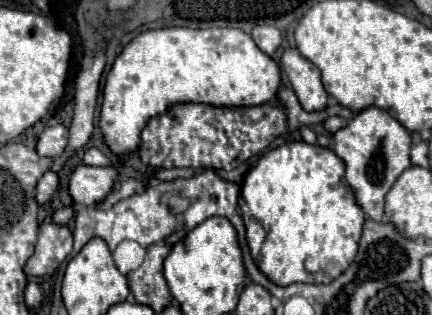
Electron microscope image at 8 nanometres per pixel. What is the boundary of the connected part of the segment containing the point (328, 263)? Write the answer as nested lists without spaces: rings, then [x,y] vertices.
[[[303,140],[285,142],[265,152],[257,166],[249,170],[241,186],[241,216],[247,228],[247,244],[259,270],[279,286],[293,282],[329,284],[353,262],[365,222],[365,214],[355,200],[355,192],[345,182],[345,164],[329,148]]]

